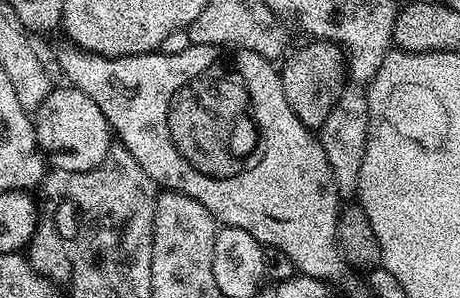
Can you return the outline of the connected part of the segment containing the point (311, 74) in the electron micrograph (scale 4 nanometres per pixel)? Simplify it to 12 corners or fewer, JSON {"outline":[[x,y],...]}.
{"outline":[[307,41],[281,67],[285,101],[317,129],[347,85],[343,48]]}

